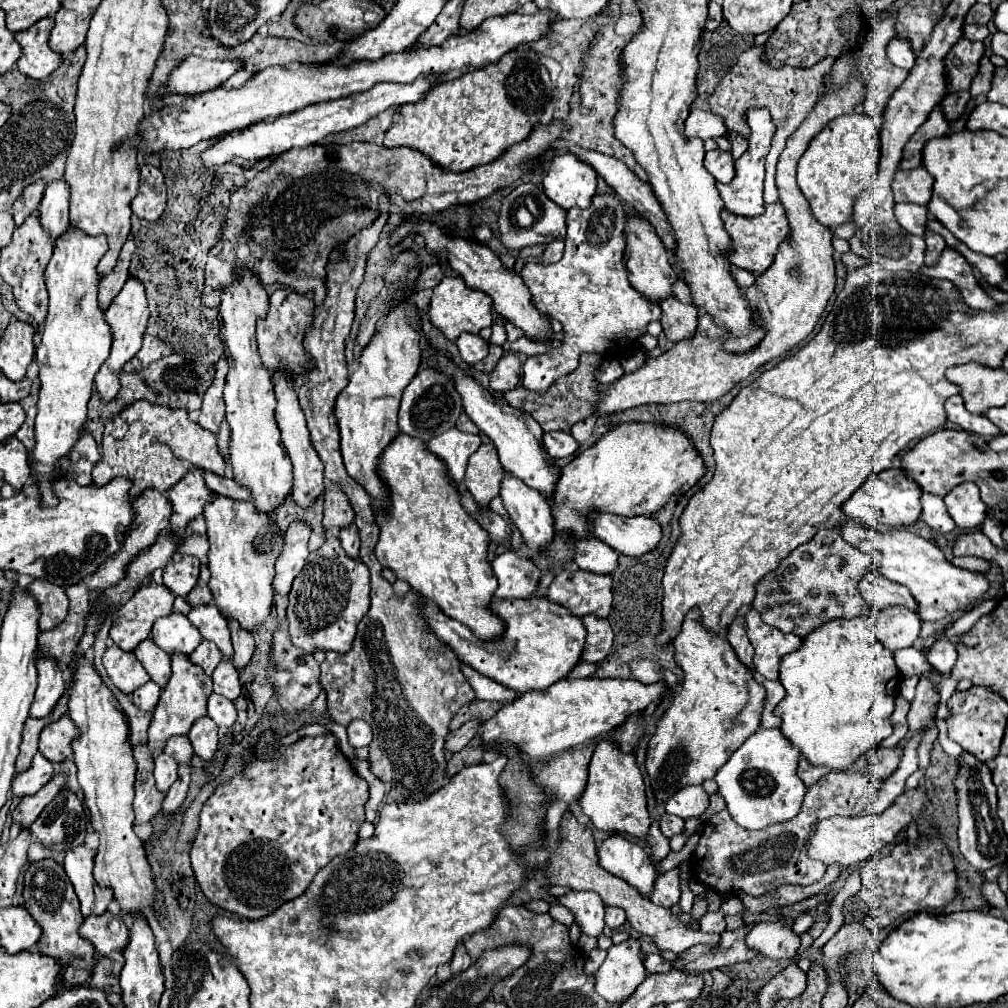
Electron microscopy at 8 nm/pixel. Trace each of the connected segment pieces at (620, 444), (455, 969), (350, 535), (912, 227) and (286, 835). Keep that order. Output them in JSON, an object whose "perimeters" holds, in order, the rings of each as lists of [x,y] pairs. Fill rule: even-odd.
{"perimeters":[[[[620,423],[604,433],[592,447],[578,453],[558,479],[554,501],[556,539],[550,543],[546,557],[556,571],[564,569],[570,559],[570,543],[574,539],[592,537],[586,515],[594,509],[622,517],[654,515],[660,511],[674,491],[682,485],[696,485],[706,473],[706,465],[690,441],[690,437],[672,425],[654,423]]],[[[458,943],[456,951],[454,951],[454,957],[452,957],[452,975],[464,971],[464,967],[468,967],[470,963],[472,963],[472,959],[468,957],[468,953],[464,949],[464,943]]],[[[354,523],[346,525],[340,529],[340,541],[342,541],[342,547],[344,551],[350,555],[350,557],[358,557],[358,547],[360,547],[360,537],[358,537],[358,529]]],[[[896,203],[894,205],[894,215],[898,223],[914,235],[924,235],[926,221],[928,221],[926,213],[928,213],[926,205],[916,205],[916,203]]],[[[332,733],[304,737],[288,747],[278,745],[270,757],[256,757],[240,773],[218,783],[216,791],[206,799],[190,849],[196,881],[214,905],[242,919],[266,917],[282,903],[302,895],[324,865],[356,845],[366,801],[368,783],[352,769]]]]}

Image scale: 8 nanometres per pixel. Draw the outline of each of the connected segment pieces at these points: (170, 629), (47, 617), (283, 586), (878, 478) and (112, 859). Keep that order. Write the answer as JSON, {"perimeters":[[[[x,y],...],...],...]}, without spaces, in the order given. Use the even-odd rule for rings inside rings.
{"perimeters":[[[[172,613],[162,619],[156,619],[152,627],[152,641],[168,655],[190,655],[202,643],[202,637],[198,635],[198,629],[188,623],[186,615]]],[[[36,579],[28,585],[26,591],[38,601],[40,631],[48,631],[48,629],[56,627],[58,623],[62,623],[62,619],[66,617],[66,611],[68,611],[68,599],[66,599],[66,593],[62,587]]],[[[292,523],[284,533],[284,549],[276,559],[274,575],[274,593],[288,595],[294,577],[302,571],[308,557],[308,539],[310,527],[306,523]]],[[[890,467],[886,471],[872,473],[858,489],[856,493],[844,503],[844,513],[850,519],[864,521],[868,525],[892,525],[892,527],[908,527],[914,525],[920,519],[920,497],[922,489],[918,489],[918,483],[912,481],[900,467]]],[[[80,657],[76,663],[72,663],[74,667],[74,677],[72,677],[72,687],[70,687],[70,697],[68,697],[68,715],[70,719],[76,723],[76,727],[82,731],[80,739],[72,743],[74,749],[74,763],[78,769],[78,783],[84,791],[84,803],[90,809],[90,817],[92,817],[92,825],[94,829],[100,833],[100,847],[94,859],[94,877],[104,885],[110,887],[114,891],[114,897],[118,899],[122,911],[130,911],[130,907],[140,907],[140,911],[144,909],[144,905],[152,905],[158,907],[162,915],[164,913],[164,899],[158,893],[154,879],[152,879],[152,871],[150,865],[146,861],[144,855],[144,843],[136,837],[136,833],[132,831],[132,823],[134,823],[134,811],[132,811],[132,799],[134,799],[134,775],[136,775],[136,763],[132,757],[132,747],[128,743],[128,723],[126,717],[120,709],[120,703],[116,701],[116,697],[112,695],[112,691],[104,685],[104,681],[100,679],[98,671],[94,669],[94,663],[86,657]]]]}

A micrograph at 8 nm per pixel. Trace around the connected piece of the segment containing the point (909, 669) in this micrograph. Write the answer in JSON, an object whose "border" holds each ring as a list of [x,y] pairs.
{"border":[[[908,647],[908,649],[902,649],[902,651],[900,649],[894,651],[894,659],[896,659],[898,671],[904,677],[908,677],[908,675],[922,675],[924,671],[930,669],[926,657],[918,649],[914,649],[914,647]]]}

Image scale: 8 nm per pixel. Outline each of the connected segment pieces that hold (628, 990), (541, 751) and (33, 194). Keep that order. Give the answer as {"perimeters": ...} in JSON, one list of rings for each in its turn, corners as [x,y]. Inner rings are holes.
{"perimeters":[[[[634,937],[608,949],[604,963],[594,973],[596,993],[602,995],[608,1003],[626,1001],[646,977],[640,951],[640,943]]],[[[562,679],[546,691],[530,691],[516,701],[504,705],[492,719],[482,725],[482,741],[514,743],[520,753],[532,753],[534,757],[548,757],[586,741],[604,737],[612,729],[620,727],[630,715],[642,713],[648,705],[660,705],[670,693],[664,681],[644,685],[636,679]]],[[[32,183],[30,187],[26,187],[22,197],[18,197],[14,201],[12,209],[14,209],[14,223],[16,223],[16,227],[20,227],[24,223],[24,219],[38,209],[42,193],[44,193],[44,183]]]]}

